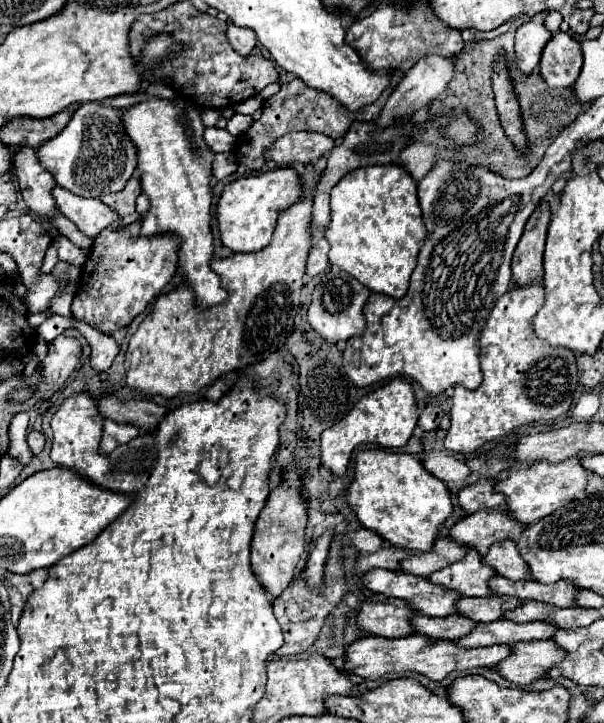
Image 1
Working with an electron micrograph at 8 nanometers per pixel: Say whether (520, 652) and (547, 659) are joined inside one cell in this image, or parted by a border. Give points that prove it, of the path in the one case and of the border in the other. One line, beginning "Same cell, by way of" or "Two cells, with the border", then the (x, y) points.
Same cell, by way of (530, 650)

